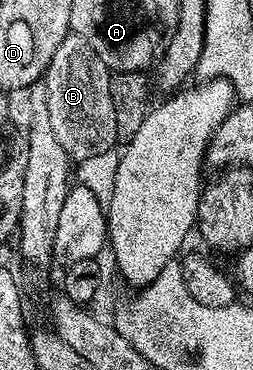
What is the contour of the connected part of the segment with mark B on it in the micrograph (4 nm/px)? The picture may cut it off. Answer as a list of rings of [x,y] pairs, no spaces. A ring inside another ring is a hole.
[[[70,32],[66,40],[58,44],[58,52],[54,52],[42,79],[42,102],[48,108],[50,128],[54,136],[58,136],[58,144],[62,144],[69,159],[97,156],[117,145],[114,100],[110,100],[112,75],[113,71],[82,36]]]

